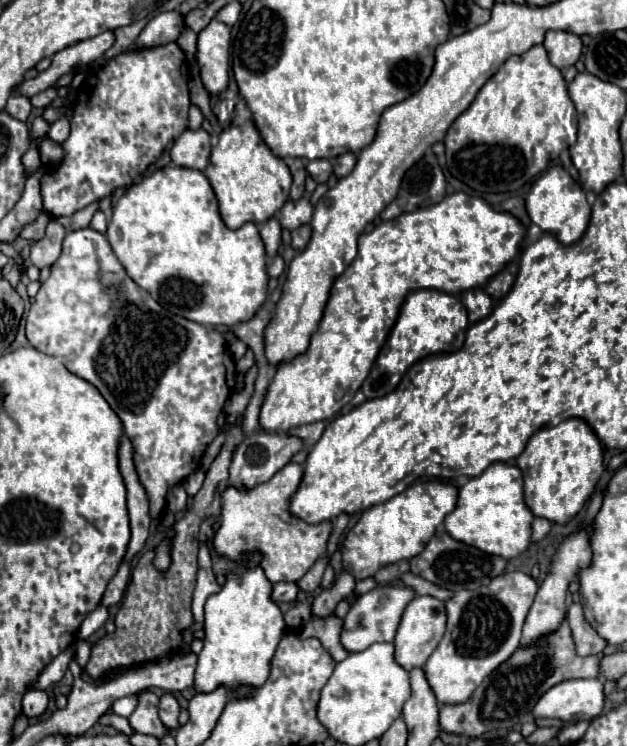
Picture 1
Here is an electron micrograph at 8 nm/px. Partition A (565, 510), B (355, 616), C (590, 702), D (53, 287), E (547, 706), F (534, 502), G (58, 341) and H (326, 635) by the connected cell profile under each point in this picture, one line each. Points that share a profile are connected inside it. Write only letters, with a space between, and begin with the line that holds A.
A F
B
C E
D G
H

